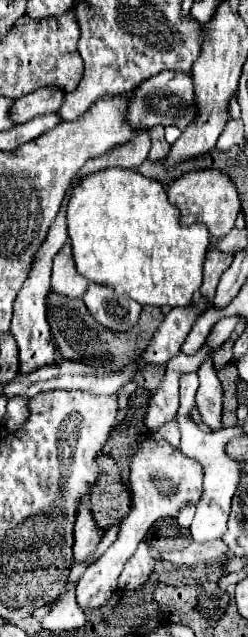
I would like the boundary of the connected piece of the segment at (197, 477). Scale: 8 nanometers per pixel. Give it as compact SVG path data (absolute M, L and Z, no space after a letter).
M157 433L147 439L137 453L131 457L131 491L133 491L133 509L127 515L127 519L121 525L121 533L115 543L95 561L87 567L85 575L79 579L75 595L77 605L87 609L101 607L117 589L117 577L119 571L123 571L125 561L135 553L139 541L145 537L149 527L163 519L163 517L177 517L177 511L183 503L197 503L201 497L201 479L203 469L197 461L185 457L179 449L171 447L165 439Z

